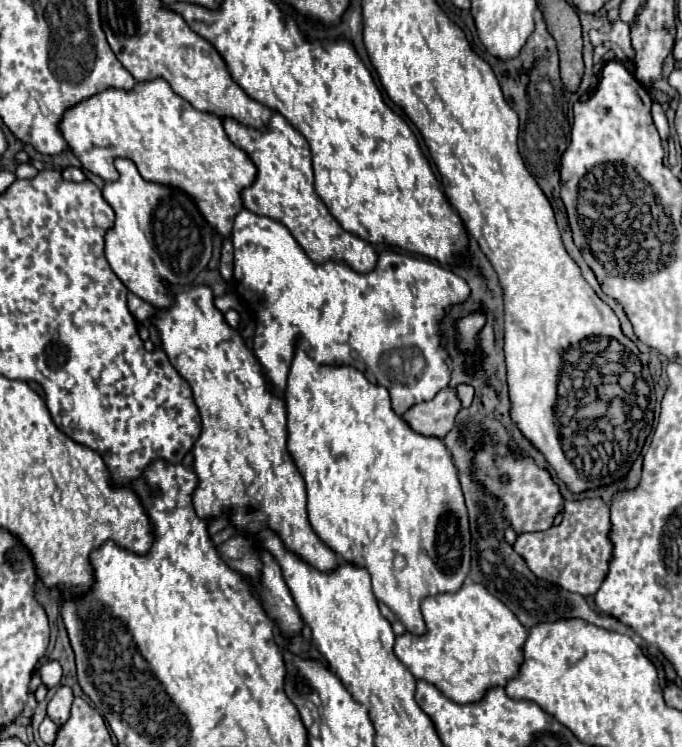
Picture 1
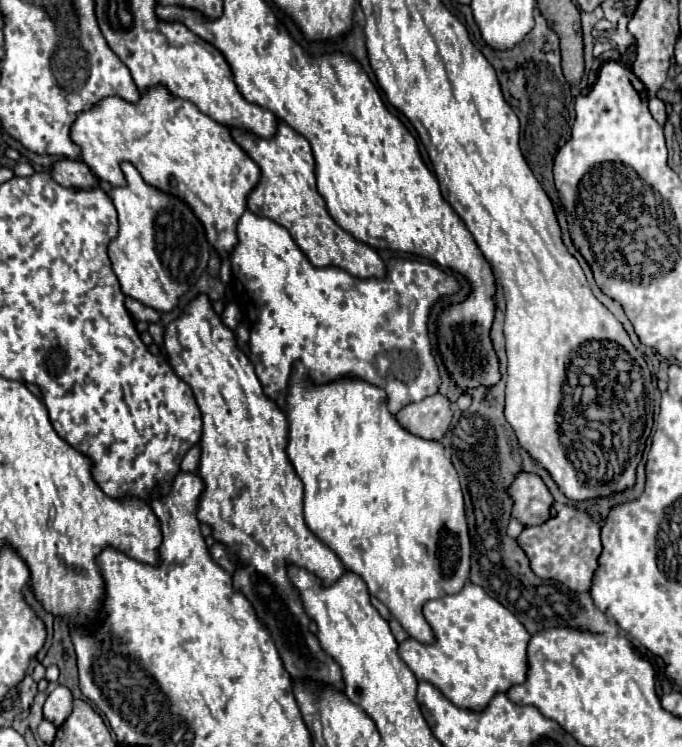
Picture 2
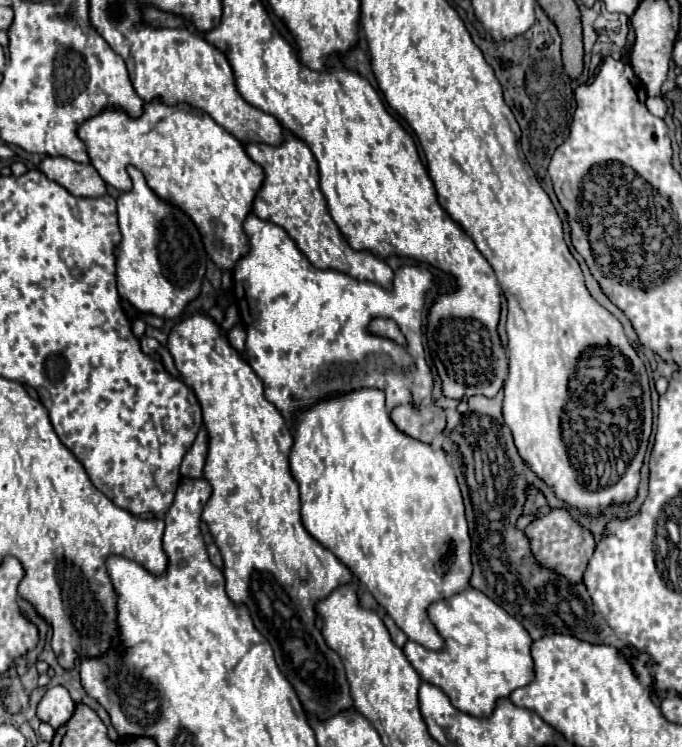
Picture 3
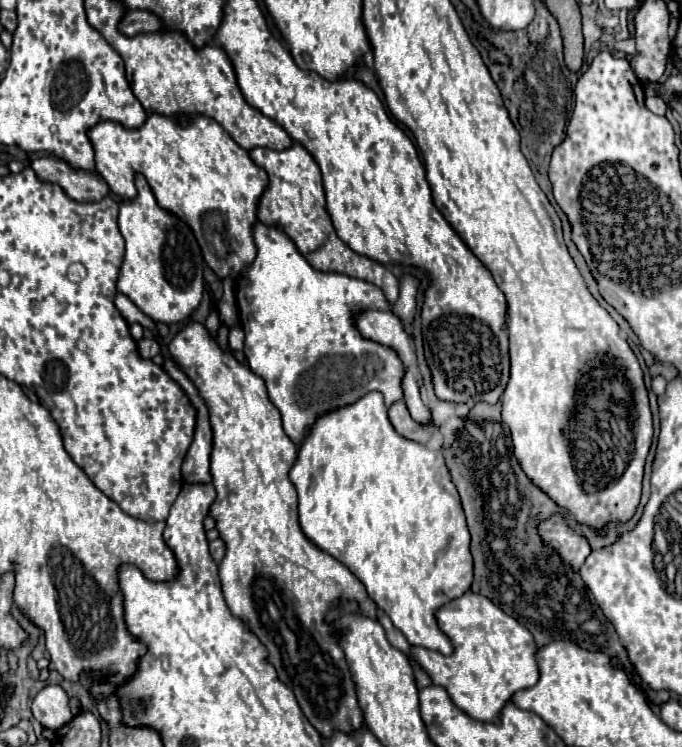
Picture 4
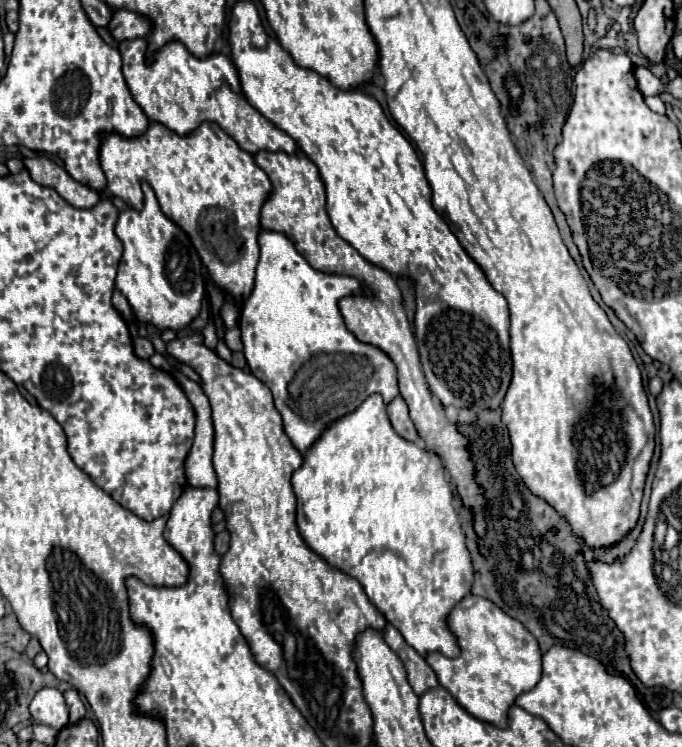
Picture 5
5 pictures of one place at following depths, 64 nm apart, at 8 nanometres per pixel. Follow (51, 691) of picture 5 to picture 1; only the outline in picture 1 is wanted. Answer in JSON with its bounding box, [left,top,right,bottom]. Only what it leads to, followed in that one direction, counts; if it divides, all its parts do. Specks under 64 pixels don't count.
[48,686,72,726]

